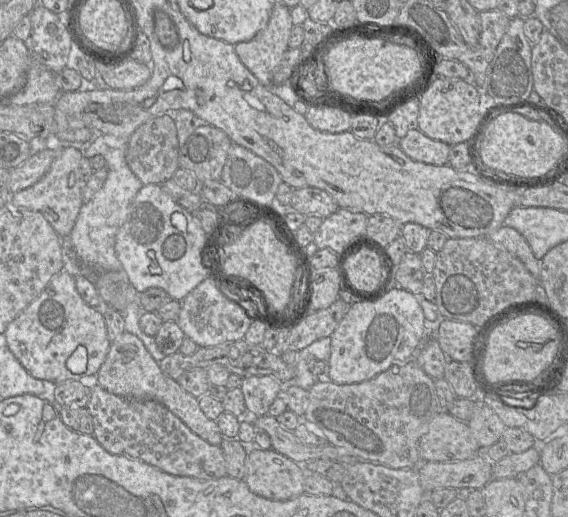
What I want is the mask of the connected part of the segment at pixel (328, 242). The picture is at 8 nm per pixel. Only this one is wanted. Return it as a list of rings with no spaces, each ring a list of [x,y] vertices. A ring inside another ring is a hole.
[[[338,209],[323,219],[314,233],[313,243],[317,249],[327,248],[338,254],[346,244],[366,234],[368,215],[348,209]]]

